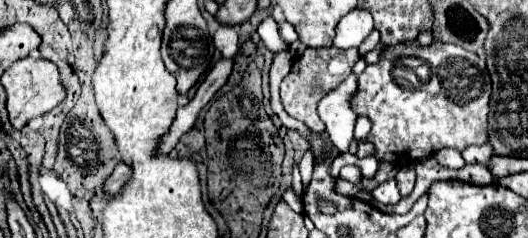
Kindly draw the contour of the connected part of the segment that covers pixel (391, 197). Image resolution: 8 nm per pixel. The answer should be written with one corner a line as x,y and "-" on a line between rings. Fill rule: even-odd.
394,179
384,181
382,185
378,185
378,187
372,191
372,197
374,197
376,203
382,203
382,205
396,205
396,203
400,201
400,193
398,193
396,181
394,181

